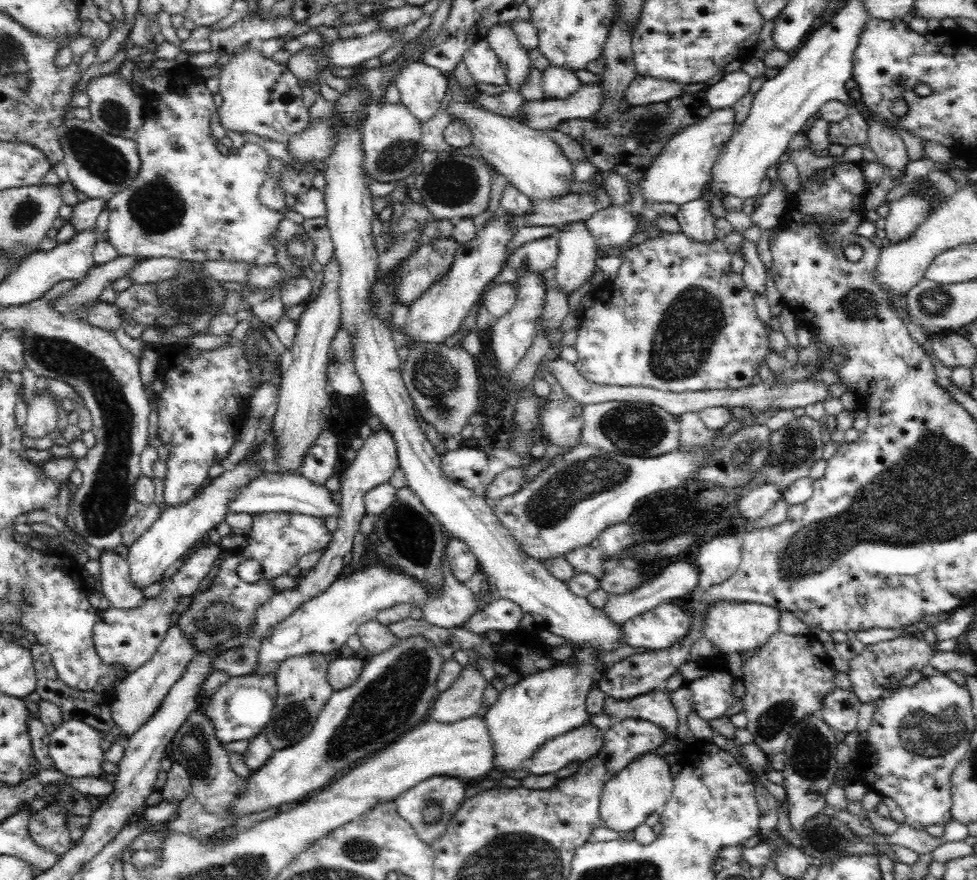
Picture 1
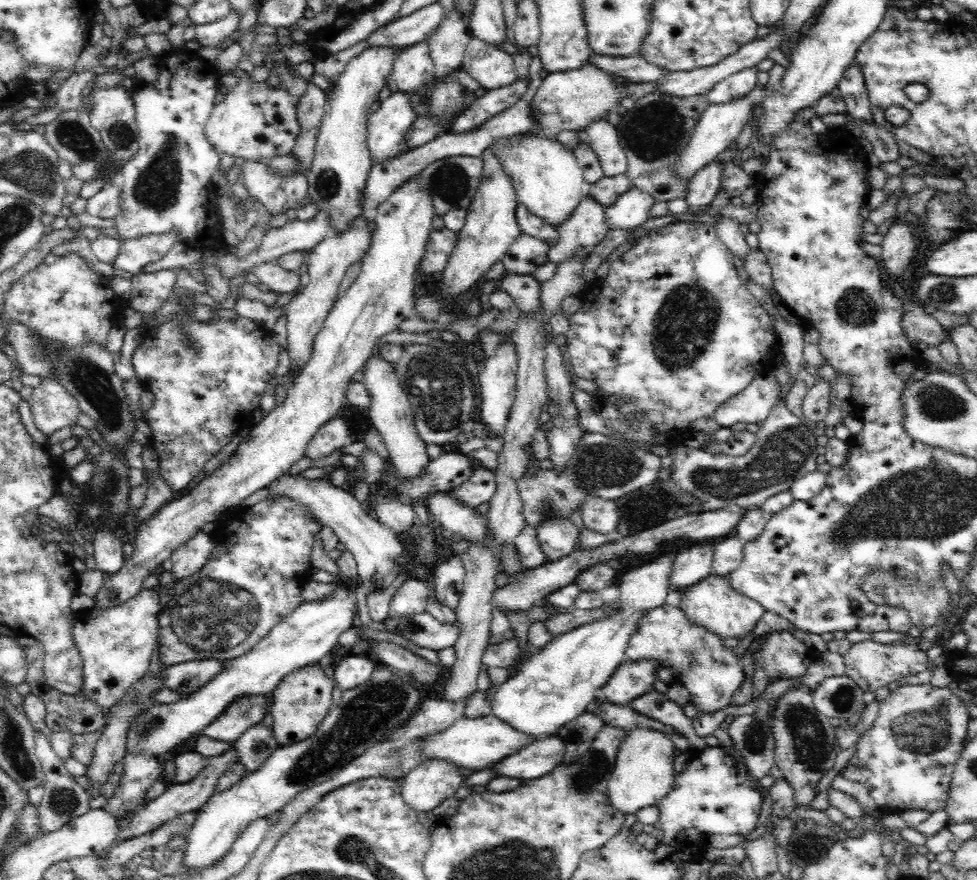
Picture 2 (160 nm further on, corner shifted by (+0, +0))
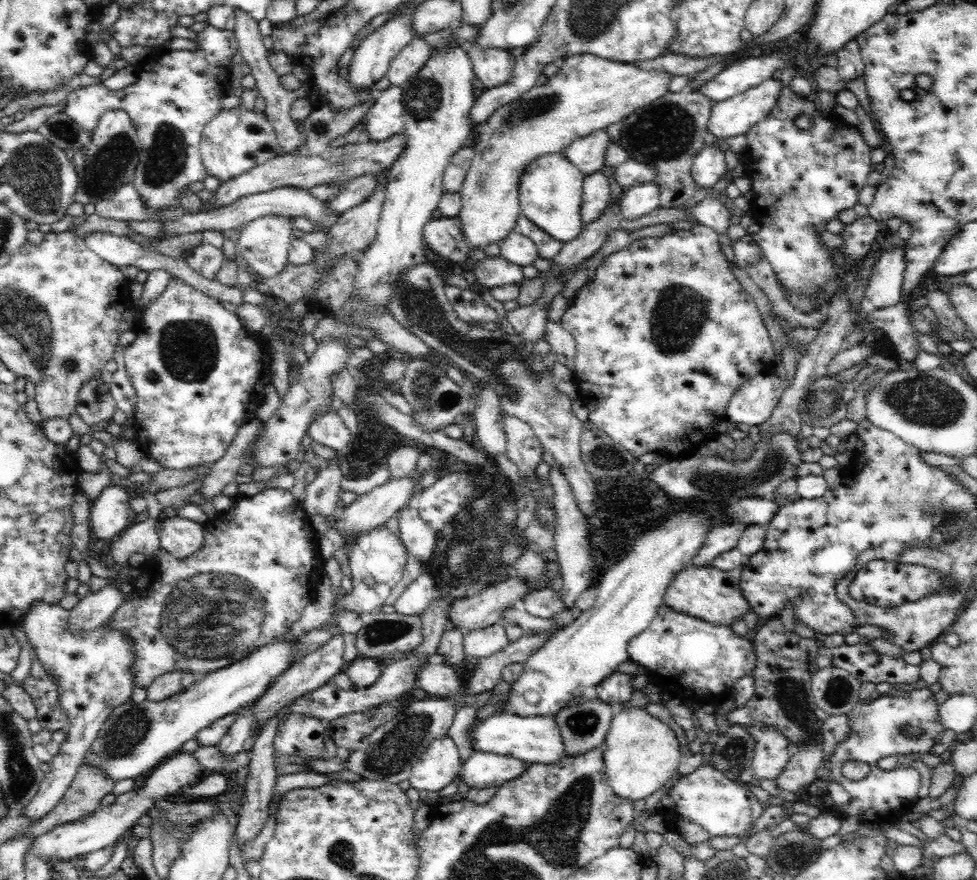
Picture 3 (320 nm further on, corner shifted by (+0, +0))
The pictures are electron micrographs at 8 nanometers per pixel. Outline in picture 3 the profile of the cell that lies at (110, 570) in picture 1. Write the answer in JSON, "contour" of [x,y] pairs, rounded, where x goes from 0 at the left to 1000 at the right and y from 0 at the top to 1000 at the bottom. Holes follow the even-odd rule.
{"contour":[[[113,549],[106,553],[100,565],[93,573],[93,581],[91,590],[94,592],[93,602],[102,614],[114,614],[116,610],[122,609],[131,599],[131,577],[132,577],[133,561],[129,553],[119,549]]]}

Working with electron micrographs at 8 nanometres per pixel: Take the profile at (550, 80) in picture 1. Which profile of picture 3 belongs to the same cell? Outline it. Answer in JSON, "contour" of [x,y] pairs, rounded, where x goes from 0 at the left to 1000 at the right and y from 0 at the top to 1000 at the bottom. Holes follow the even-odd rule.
{"contour":[[[600,60],[578,65],[572,72],[571,82],[556,97],[547,97],[545,102],[536,105],[528,115],[513,119],[499,135],[483,145],[486,157],[484,182],[472,210],[472,238],[470,250],[472,261],[482,282],[497,282],[503,276],[512,276],[522,264],[527,261],[532,242],[531,216],[534,200],[547,182],[555,177],[575,174],[588,159],[598,157],[620,148],[621,144],[638,139],[659,120],[668,118],[669,114],[680,111],[685,103],[689,84],[675,80],[662,80],[650,72],[634,72]]]}

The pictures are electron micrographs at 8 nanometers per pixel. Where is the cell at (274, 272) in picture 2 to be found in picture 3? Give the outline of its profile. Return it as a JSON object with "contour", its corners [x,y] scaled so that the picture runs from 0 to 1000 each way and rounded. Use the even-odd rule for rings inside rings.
{"contour":[[[288,243],[262,245],[260,250],[250,252],[242,263],[244,263],[244,273],[241,283],[248,289],[254,302],[264,311],[268,319],[285,311],[291,305],[298,276],[305,267],[302,249]]]}

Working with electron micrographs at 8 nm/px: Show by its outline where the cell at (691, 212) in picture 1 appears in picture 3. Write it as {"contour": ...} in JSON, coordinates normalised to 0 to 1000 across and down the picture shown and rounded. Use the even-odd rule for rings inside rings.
{"contour":[[[725,161],[709,181],[707,198],[712,205],[712,213],[731,211],[739,200],[744,198],[746,180],[748,180],[746,174]]]}

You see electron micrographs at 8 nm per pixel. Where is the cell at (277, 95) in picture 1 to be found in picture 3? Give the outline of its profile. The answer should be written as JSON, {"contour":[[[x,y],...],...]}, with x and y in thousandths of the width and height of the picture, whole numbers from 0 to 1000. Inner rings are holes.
{"contour":[[[248,120],[237,125],[229,124],[227,130],[211,141],[204,163],[204,173],[210,195],[225,209],[288,176],[282,152],[274,140],[271,127],[252,127]]]}

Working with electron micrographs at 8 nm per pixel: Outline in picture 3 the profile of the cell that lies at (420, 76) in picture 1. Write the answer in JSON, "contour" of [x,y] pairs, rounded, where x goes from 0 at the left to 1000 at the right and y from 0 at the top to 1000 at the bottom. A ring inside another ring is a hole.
{"contour":[[[430,42],[422,44],[399,70],[397,80],[395,80],[395,89],[399,95],[412,98],[418,89],[426,84],[430,80],[430,75],[434,73],[434,68],[438,66],[441,53]]]}

